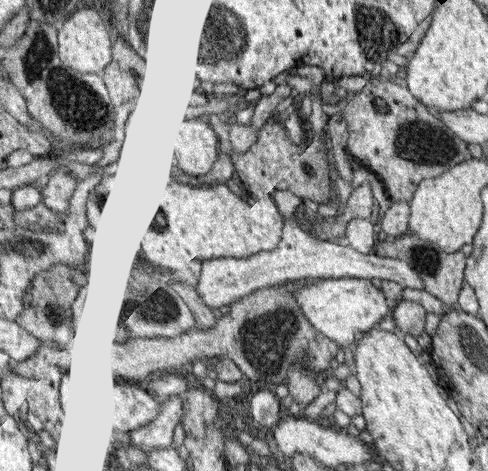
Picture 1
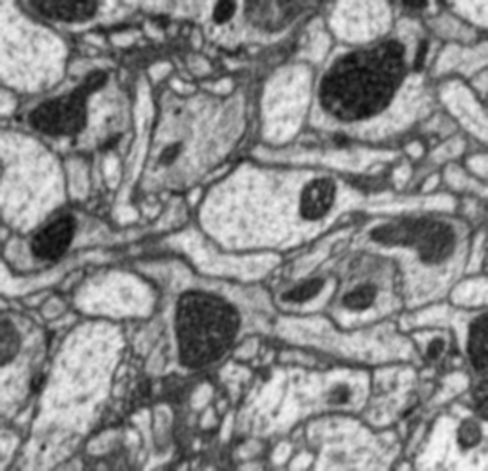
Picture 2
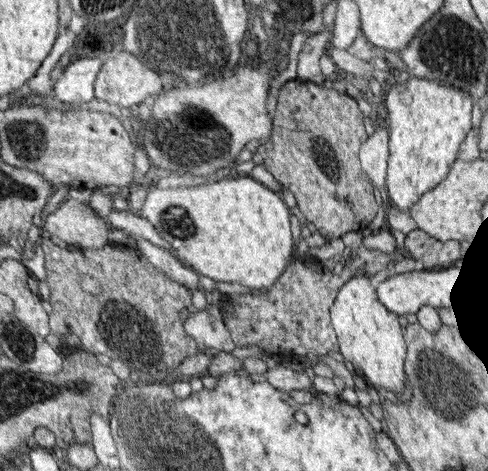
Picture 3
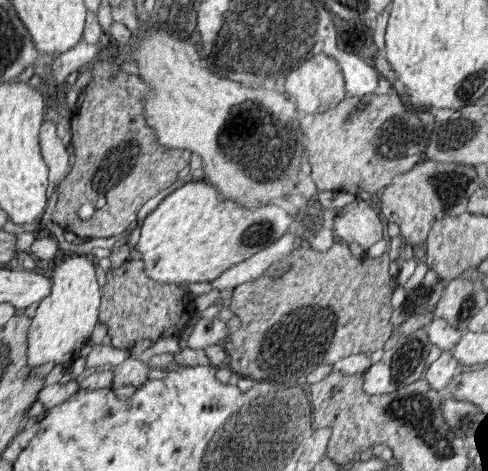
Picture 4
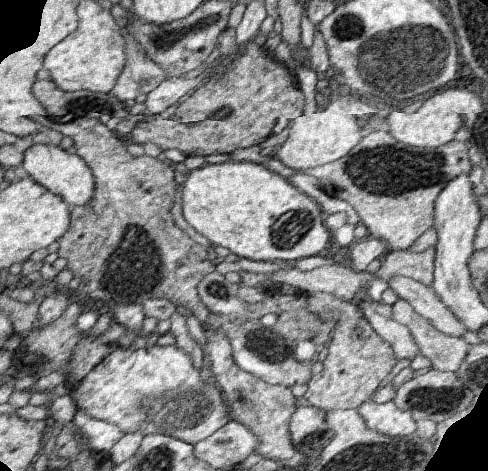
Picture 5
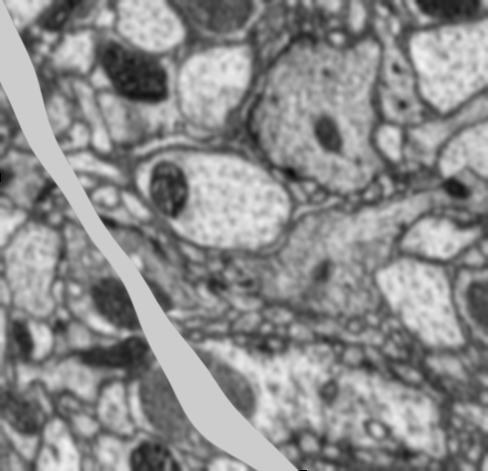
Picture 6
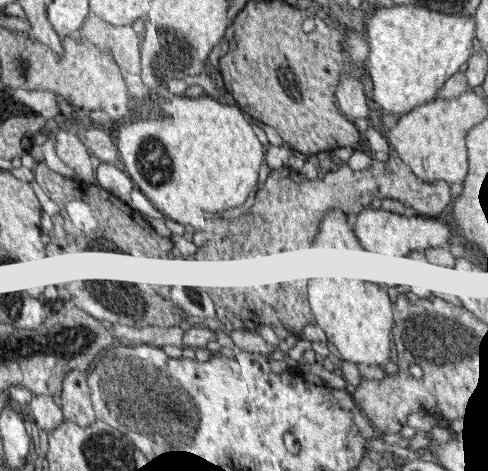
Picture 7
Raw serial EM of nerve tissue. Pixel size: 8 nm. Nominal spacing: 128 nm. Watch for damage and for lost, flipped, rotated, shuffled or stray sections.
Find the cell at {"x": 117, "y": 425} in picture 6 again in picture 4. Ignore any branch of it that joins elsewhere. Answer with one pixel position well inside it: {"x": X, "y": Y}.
{"x": 315, "y": 448}

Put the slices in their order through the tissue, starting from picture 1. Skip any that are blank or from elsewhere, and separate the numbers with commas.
1, 2, 5, 6, 7, 3, 4

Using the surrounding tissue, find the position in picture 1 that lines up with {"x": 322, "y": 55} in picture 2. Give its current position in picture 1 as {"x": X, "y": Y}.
{"x": 118, "y": 91}

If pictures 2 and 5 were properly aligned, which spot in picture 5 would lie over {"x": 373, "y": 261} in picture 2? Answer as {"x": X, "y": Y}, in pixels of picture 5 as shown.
{"x": 307, "y": 324}

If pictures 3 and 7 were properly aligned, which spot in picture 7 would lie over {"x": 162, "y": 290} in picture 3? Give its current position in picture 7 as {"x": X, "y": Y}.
{"x": 154, "y": 239}

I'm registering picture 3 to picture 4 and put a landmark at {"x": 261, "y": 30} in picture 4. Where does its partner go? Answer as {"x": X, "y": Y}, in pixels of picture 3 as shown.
{"x": 187, "y": 36}

